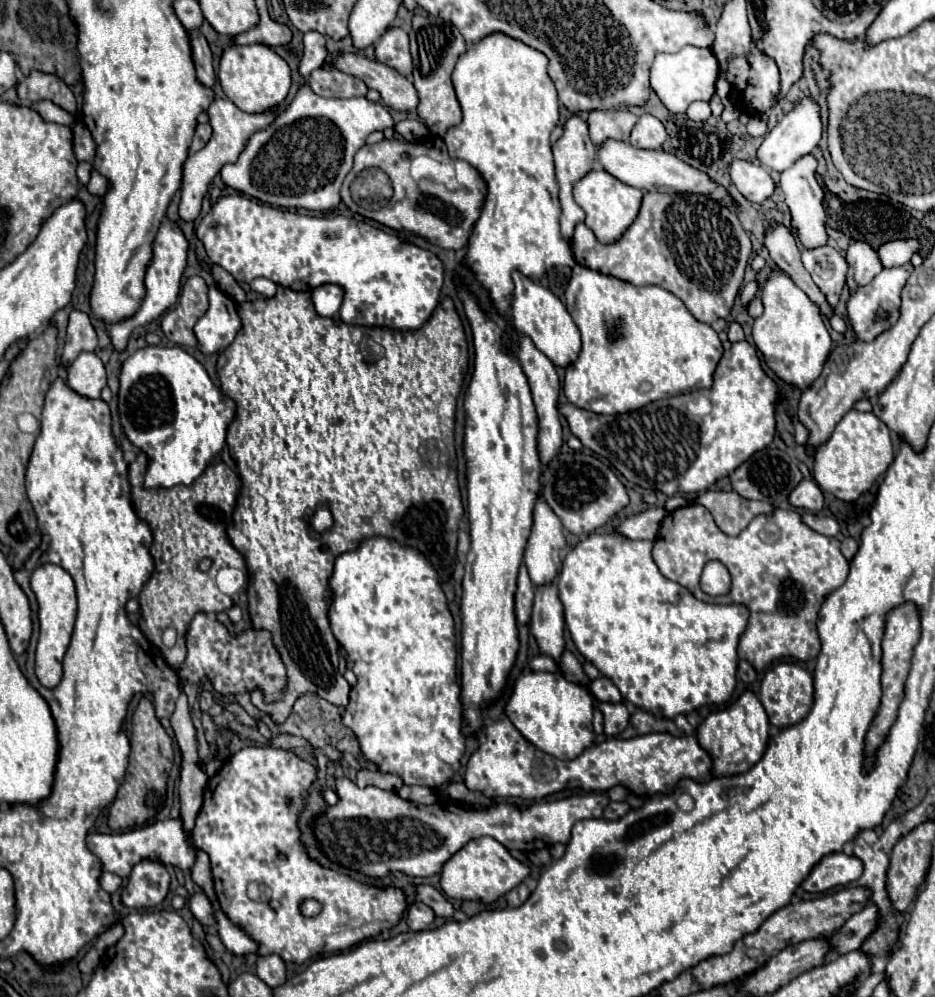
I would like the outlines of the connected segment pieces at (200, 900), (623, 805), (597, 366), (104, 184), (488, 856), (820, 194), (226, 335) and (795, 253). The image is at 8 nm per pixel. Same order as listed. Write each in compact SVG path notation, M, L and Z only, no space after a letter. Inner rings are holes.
M194 893L194 895L190 897L188 905L190 905L192 915L194 915L202 925L216 925L212 905L210 905L210 901L208 901L208 897L206 897L204 893Z
M612 801L606 809L604 809L604 819L620 819L630 811L630 805L626 801Z
M576 265L566 287L566 307L582 333L582 349L578 359L566 367L562 387L572 405L600 415L618 415L664 395L712 385L722 343L716 331L694 319L670 291L656 285L636 287ZM612 327L616 327L616 339L612 339ZM644 381L650 383L646 393L640 391Z
M92 169L92 175L90 175L90 183L86 185L88 187L88 193L92 195L98 195L98 197L104 197L110 189L110 183L104 175L100 175L96 169Z
M480 837L468 841L442 869L442 891L450 899L480 899L482 903L494 903L498 897L506 895L514 887L518 887L528 875L530 867L516 857L510 855L510 851L496 843L492 837Z
M808 153L804 157L800 157L792 167L788 167L786 171L780 173L780 187L786 195L786 203L790 207L792 213L792 225L798 231L798 239L804 247L812 249L812 247L820 247L826 243L828 235L824 229L826 223L826 213L822 207L822 199L824 199L824 191L816 181L816 167L818 167L818 159Z
M216 285L208 289L208 297L210 307L198 319L194 333L198 337L202 353L216 353L232 343L242 323L236 311L236 303L228 295L224 295Z
M772 223L770 231L766 231L764 237L764 247L768 249L772 261L792 277L792 281L814 301L820 305L822 315L830 317L834 315L834 309L826 303L824 295L820 293L820 289L814 285L812 277L808 275L808 271L804 271L804 265L800 263L800 247L796 243L796 237L792 235L792 231L782 225L782 223Z

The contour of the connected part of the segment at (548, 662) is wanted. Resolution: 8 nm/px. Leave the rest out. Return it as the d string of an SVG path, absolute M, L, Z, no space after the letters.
M538 653L538 655L530 661L530 667L532 667L534 671L546 671L546 669L558 669L558 663L556 663L556 659L552 659L550 655Z

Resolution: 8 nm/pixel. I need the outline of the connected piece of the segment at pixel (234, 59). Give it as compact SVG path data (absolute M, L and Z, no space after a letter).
M230 45L220 59L218 81L226 97L244 113L266 113L284 105L290 91L290 67L266 45Z

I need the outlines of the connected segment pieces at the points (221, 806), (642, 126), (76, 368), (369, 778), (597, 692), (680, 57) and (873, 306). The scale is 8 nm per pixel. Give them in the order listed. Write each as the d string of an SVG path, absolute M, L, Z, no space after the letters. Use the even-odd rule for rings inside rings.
M260 745L244 747L238 753L234 753L230 759L226 759L222 767L208 779L208 787L204 791L204 803L200 815L196 817L196 825L190 833L184 831L178 817L178 819L156 821L154 825L146 825L126 833L108 833L108 835L90 833L86 837L86 843L90 851L102 861L102 867L114 875L120 875L122 879L126 879L132 867L142 859L160 861L164 865L172 865L186 871L188 865L196 861L198 849L208 853L220 907L236 925L240 925L254 941L258 941L260 945L258 955L260 957L280 955L286 963L302 965L318 955L346 951L354 945L360 945L366 939L378 937L384 929L394 927L408 909L406 893L398 887L366 885L350 875L342 875L338 871L322 867L318 861L310 861L302 843L302 831L298 827L298 819L306 807L306 799L310 795L314 781L316 781L316 767L304 761L302 757L298 757L290 749L260 747ZM286 797L288 799L292 797L292 805L288 805ZM278 853L284 853L286 859L280 861ZM252 881L264 883L272 891L272 897L260 903L252 901L246 893L246 887ZM306 899L316 899L322 905L322 911L310 919L300 913L300 903Z
M644 113L638 117L632 135L630 135L630 145L640 147L640 149L662 149L662 143L666 141L666 129L650 113Z
M82 351L68 369L68 385L84 397L100 397L106 385L106 369L94 351Z
M360 771L358 773L358 781L356 781L360 787L366 787L366 785L374 785L374 787L380 787L384 791L398 791L404 783L398 775L392 775L392 773L380 773L380 771Z
M598 677L590 683L590 691L592 695L598 699L598 701L610 701L610 703L618 703L622 701L622 695L620 691L616 689L616 685L608 679L608 677Z
M688 45L688 47L680 49L678 53L656 55L656 59L650 67L650 85L672 115L684 115L690 103L712 99L712 95L716 93L718 73L720 73L718 59L710 49L700 49L700 47Z
M906 263L904 267L896 267L896 269L882 269L872 283L864 285L864 287L856 287L856 291L850 293L850 299L846 303L848 309L848 323L854 329L854 333L862 339L862 341L872 341L874 337L878 337L882 331L890 329L896 321L898 321L898 309L900 309L900 291L906 283L906 279L910 277L910 273L914 271L912 263ZM882 311L884 317L876 317L876 313Z

